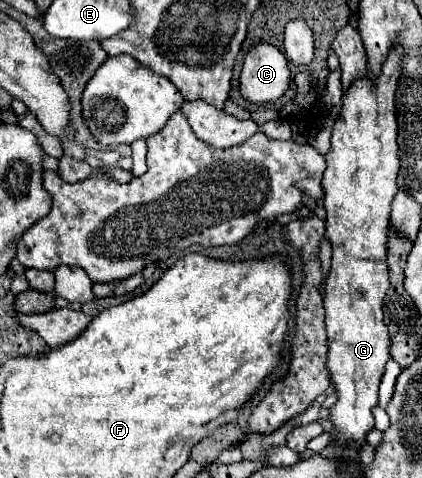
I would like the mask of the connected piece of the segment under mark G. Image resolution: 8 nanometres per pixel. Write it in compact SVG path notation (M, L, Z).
M395 46L381 70L381 76L375 80L359 78L349 88L343 98L341 114L335 120L331 136L331 152L325 156L327 168L321 178L323 186L323 206L327 210L327 228L325 236L331 242L331 272L325 280L325 324L327 324L327 342L329 342L329 360L327 368L331 382L337 392L337 404L331 406L333 420L333 438L345 446L347 442L363 444L369 430L373 430L373 406L377 406L377 388L385 370L389 356L389 334L383 322L383 298L389 290L387 278L387 230L389 230L389 212L391 200L397 194L397 172L399 172L399 146L397 146L397 122L395 122L395 90L397 78L401 74L401 56L403 48Z

